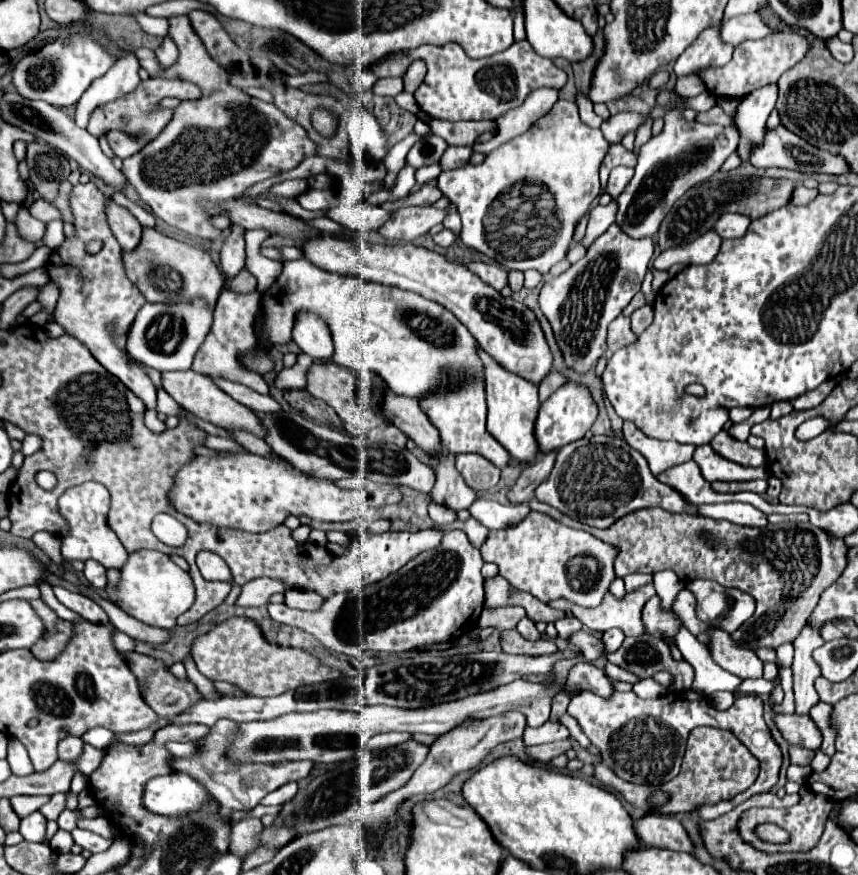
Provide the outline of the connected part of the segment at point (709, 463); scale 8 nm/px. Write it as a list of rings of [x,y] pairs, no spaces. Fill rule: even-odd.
[[[709,445],[697,447],[693,459],[701,465],[701,471],[709,483],[713,483],[713,481],[750,481],[765,479],[769,476],[765,466],[752,468],[729,463],[727,459],[717,455]]]

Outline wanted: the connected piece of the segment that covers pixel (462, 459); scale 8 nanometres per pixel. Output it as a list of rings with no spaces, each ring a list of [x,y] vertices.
[[[477,453],[457,455],[457,469],[465,477],[465,483],[475,491],[487,491],[497,485],[501,471]]]

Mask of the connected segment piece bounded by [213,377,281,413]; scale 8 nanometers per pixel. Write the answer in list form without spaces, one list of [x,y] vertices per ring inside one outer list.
[[[213,377],[213,383],[219,383],[221,391],[225,391],[227,395],[231,395],[235,401],[239,401],[241,405],[253,409],[253,411],[263,411],[263,413],[277,413],[281,409],[281,405],[269,397],[269,395],[261,395],[241,383],[233,383],[229,379],[217,379]]]

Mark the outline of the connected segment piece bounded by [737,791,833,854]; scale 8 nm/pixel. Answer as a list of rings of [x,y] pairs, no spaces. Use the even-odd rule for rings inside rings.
[[[807,791],[805,795],[801,795],[801,803],[789,807],[789,809],[749,809],[741,815],[739,823],[737,823],[737,829],[739,829],[739,835],[745,843],[750,843],[755,849],[769,854],[773,853],[797,853],[797,851],[809,851],[817,845],[817,841],[821,839],[823,831],[825,831],[825,823],[829,819],[829,813],[833,809],[833,801],[825,795],[817,795],[813,791]],[[759,823],[775,823],[779,827],[783,827],[785,831],[791,833],[791,841],[781,844],[772,844],[760,839],[755,833],[755,827]]]

